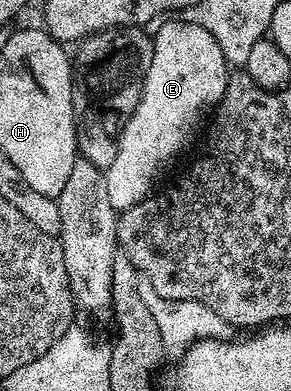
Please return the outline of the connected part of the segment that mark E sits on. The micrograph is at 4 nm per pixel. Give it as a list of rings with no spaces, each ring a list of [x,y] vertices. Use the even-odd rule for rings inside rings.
[[[184,17],[166,18],[163,29],[152,36],[152,41],[153,56],[141,100],[135,105],[135,113],[126,118],[117,138],[115,161],[104,168],[107,197],[119,213],[150,198],[149,190],[161,170],[192,141],[201,114],[221,102],[231,74],[219,41],[203,25],[188,23]]]

